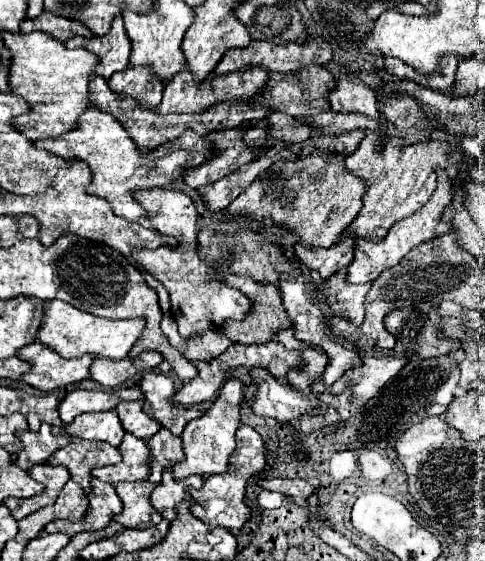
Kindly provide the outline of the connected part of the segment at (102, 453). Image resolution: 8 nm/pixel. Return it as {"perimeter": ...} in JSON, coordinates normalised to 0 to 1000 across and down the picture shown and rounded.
{"perimeter":[[[148,781],[140,795],[124,799],[99,816],[99,831],[132,831],[144,841],[144,852],[173,870],[186,873],[186,841],[198,831],[231,831],[247,820],[243,799],[214,788],[186,788],[169,781]]]}

